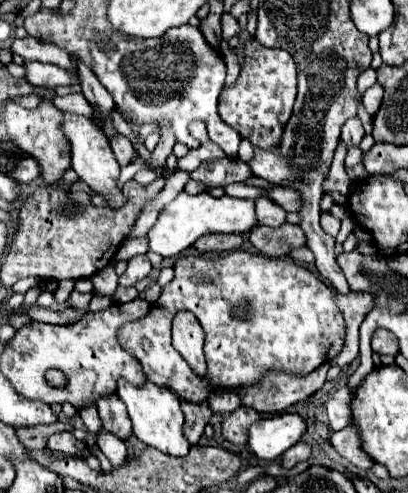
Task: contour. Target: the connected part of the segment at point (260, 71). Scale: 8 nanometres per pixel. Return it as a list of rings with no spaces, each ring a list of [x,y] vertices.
[[[256,39],[246,43],[246,61],[236,83],[220,95],[220,117],[230,123],[242,137],[250,139],[252,145],[272,149],[280,143],[286,119],[290,119],[292,105],[296,99],[296,63],[284,49],[262,47]]]

